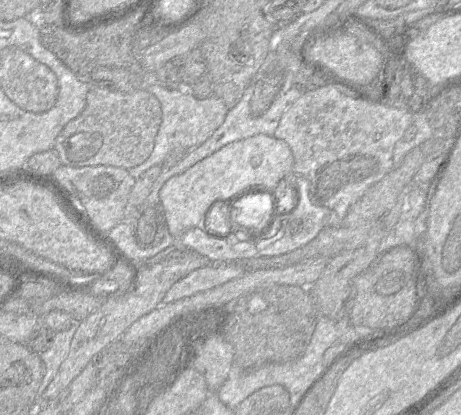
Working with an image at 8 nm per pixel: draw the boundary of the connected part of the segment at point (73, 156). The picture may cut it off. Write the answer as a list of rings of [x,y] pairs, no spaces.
[[[90,87],[85,108],[64,126],[55,140],[53,149],[62,165],[75,168],[106,165],[128,170],[142,164],[150,156],[160,124],[161,105],[158,99],[146,90],[117,91]]]

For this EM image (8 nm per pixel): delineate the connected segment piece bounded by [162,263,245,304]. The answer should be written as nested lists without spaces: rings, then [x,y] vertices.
[[[210,263],[181,278],[167,291],[162,304],[168,304],[196,293],[220,286],[242,276],[245,270],[232,263]]]

